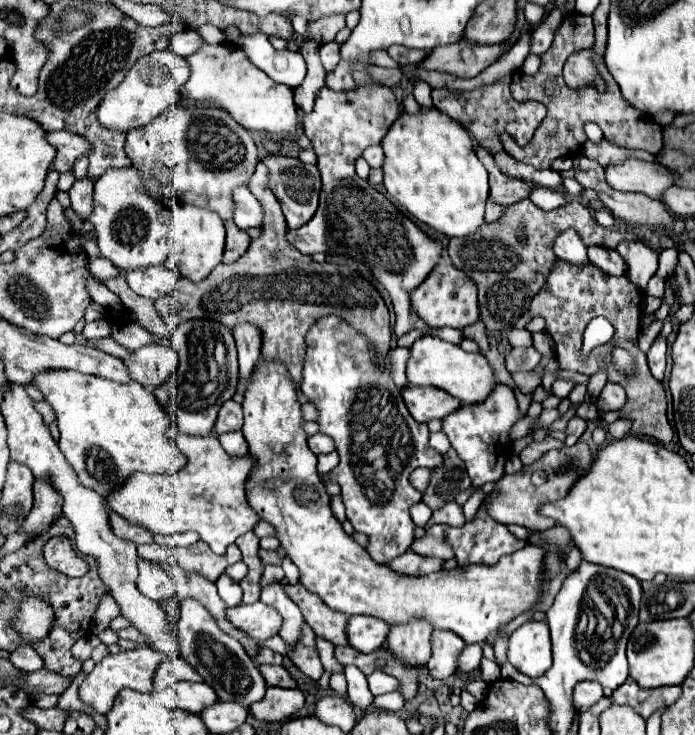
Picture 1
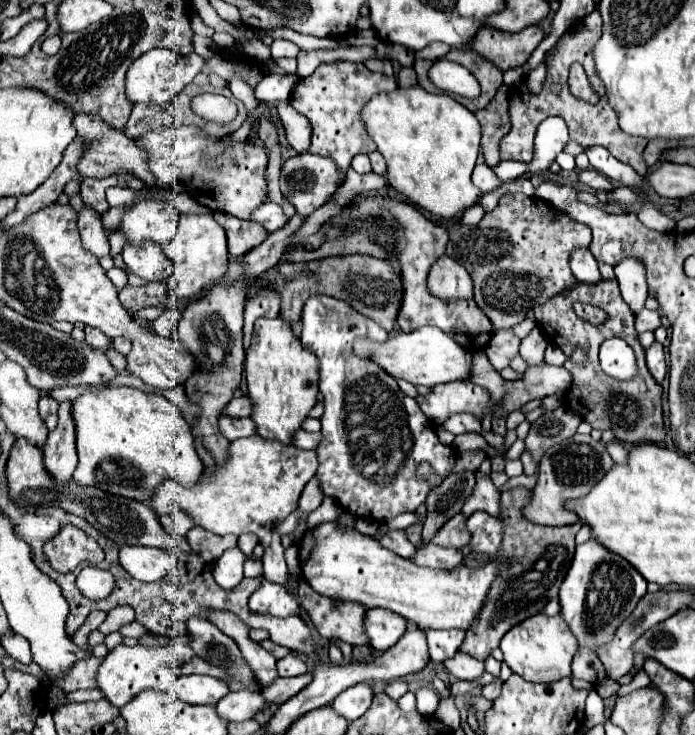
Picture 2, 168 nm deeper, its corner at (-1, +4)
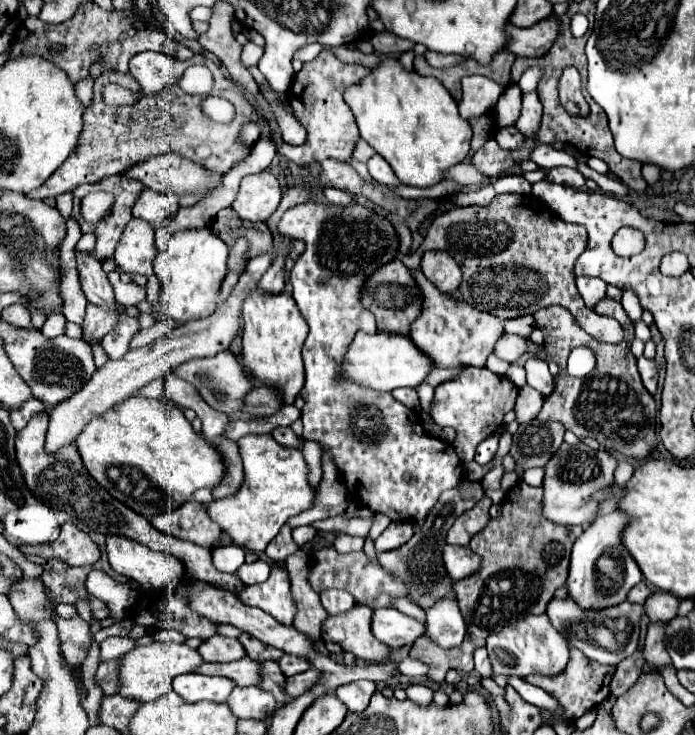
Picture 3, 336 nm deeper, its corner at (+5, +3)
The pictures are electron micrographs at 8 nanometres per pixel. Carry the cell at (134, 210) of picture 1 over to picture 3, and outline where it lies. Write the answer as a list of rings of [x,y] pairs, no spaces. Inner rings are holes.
[[[145,187],[133,205],[133,217],[141,217],[159,229],[169,223],[169,217],[173,217],[177,209],[179,205],[173,195]]]

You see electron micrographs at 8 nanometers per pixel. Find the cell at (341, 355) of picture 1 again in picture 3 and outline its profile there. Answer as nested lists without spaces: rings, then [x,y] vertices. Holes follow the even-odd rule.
[[[315,201],[301,203],[301,205],[289,209],[289,211],[283,215],[283,219],[279,221],[279,231],[281,231],[283,235],[299,237],[299,239],[303,239],[305,245],[307,245],[303,257],[299,257],[297,263],[293,265],[293,269],[291,269],[293,299],[297,301],[301,315],[303,315],[305,321],[309,323],[309,335],[307,335],[305,345],[303,345],[303,363],[305,363],[305,385],[303,385],[303,389],[301,389],[301,397],[305,399],[305,407],[301,409],[301,421],[303,421],[303,425],[305,425],[303,439],[315,439],[315,441],[319,441],[323,449],[331,451],[333,461],[335,461],[335,465],[337,465],[337,469],[339,469],[341,473],[349,473],[349,471],[351,471],[351,473],[357,475],[359,499],[361,499],[371,511],[375,511],[375,513],[385,513],[385,515],[391,517],[391,521],[423,521],[423,519],[429,515],[429,511],[433,509],[433,505],[437,503],[439,495],[441,495],[443,491],[447,491],[447,489],[457,487],[457,485],[461,483],[461,479],[463,479],[464,466],[463,463],[459,461],[459,457],[457,453],[455,453],[453,445],[449,445],[449,443],[445,443],[445,441],[441,441],[441,439],[437,439],[437,437],[427,435],[427,433],[423,431],[423,427],[421,427],[421,415],[419,415],[415,409],[409,409],[409,407],[405,407],[403,403],[399,403],[397,399],[393,399],[391,393],[373,393],[371,389],[365,389],[365,387],[359,387],[359,385],[353,385],[353,383],[347,383],[347,381],[341,381],[341,379],[339,379],[339,369],[341,369],[341,361],[343,361],[345,349],[347,349],[349,343],[353,341],[355,333],[357,333],[357,331],[367,331],[367,333],[375,333],[375,331],[377,331],[377,329],[375,329],[375,315],[373,315],[369,309],[365,309],[363,303],[361,303],[361,291],[363,291],[365,281],[367,281],[379,267],[391,263],[391,261],[395,259],[395,255],[399,253],[399,233],[395,231],[393,223],[387,219],[387,215],[385,215],[381,209],[377,209],[377,207],[365,207],[365,205],[361,205],[359,201],[353,201],[353,203],[347,205],[347,207],[329,205],[329,203],[315,203]],[[405,473],[415,475],[415,481],[413,481],[413,483],[407,483],[407,481],[403,479]]]

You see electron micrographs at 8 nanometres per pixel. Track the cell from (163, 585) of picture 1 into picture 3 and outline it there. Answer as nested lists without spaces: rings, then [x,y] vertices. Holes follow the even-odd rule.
[[[107,535],[107,557],[109,557],[109,563],[111,567],[125,575],[127,579],[133,579],[137,581],[143,589],[175,589],[177,583],[181,581],[183,577],[183,565],[181,561],[177,561],[175,557],[171,555],[165,555],[165,553],[157,553],[129,537],[121,537],[121,535]]]

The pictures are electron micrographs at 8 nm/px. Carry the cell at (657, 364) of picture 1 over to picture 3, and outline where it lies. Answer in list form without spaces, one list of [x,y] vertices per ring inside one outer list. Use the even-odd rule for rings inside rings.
[[[639,357],[637,363],[639,363],[639,373],[641,373],[641,379],[643,379],[643,385],[653,395],[655,389],[657,389],[657,367],[655,367],[655,361]]]

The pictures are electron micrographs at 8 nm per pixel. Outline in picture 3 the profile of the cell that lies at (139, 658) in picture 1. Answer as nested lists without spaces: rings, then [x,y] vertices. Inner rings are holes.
[[[155,641],[145,647],[137,647],[131,653],[127,653],[121,659],[119,667],[119,679],[121,679],[121,689],[119,695],[131,697],[137,701],[153,701],[165,693],[169,693],[171,681],[181,675],[181,673],[193,673],[203,665],[203,659],[199,651],[187,647],[185,643],[175,643],[175,641]]]

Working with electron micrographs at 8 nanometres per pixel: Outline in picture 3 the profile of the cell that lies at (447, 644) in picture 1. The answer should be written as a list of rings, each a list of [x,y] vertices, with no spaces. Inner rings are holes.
[[[441,599],[427,609],[427,637],[443,649],[461,645],[465,637],[465,621],[455,599]]]

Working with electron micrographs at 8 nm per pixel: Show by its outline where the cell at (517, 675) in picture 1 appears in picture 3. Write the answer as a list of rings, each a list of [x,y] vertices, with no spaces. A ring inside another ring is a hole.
[[[615,509],[613,513],[595,519],[575,541],[571,553],[567,589],[569,589],[569,597],[573,597],[581,607],[601,609],[601,607],[617,605],[625,601],[629,589],[643,579],[639,565],[635,563],[635,559],[631,557],[631,553],[621,541],[621,533],[625,531],[625,525],[629,525],[629,521],[631,519],[627,517],[625,511]]]

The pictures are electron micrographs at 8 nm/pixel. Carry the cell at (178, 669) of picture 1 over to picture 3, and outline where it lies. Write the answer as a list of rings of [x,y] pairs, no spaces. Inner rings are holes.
[[[243,657],[243,659],[231,661],[231,663],[203,663],[201,669],[197,669],[197,673],[229,677],[239,687],[247,687],[247,685],[259,685],[261,683],[261,669],[263,669],[261,663],[257,663],[249,657]]]

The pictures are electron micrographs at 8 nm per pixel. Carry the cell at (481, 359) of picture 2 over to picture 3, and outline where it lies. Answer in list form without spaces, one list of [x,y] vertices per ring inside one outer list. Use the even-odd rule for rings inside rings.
[[[435,367],[435,369],[429,371],[429,375],[425,377],[423,383],[429,383],[429,385],[435,387],[437,383],[443,383],[443,381],[447,381],[447,379],[453,379],[459,371],[461,371],[461,369],[439,369],[439,367]]]

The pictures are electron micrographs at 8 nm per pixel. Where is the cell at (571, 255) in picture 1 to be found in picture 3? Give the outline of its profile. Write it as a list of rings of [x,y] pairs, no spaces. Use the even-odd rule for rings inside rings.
[[[579,277],[577,279],[577,289],[583,295],[583,301],[589,309],[593,309],[601,299],[605,299],[605,291],[607,291],[607,283],[595,277]]]

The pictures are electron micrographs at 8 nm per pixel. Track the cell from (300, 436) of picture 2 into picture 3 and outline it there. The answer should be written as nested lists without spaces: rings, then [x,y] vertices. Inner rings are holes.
[[[275,427],[275,429],[271,431],[271,435],[273,435],[281,445],[285,445],[285,447],[301,447],[301,445],[303,445],[301,439],[293,433],[291,427]]]

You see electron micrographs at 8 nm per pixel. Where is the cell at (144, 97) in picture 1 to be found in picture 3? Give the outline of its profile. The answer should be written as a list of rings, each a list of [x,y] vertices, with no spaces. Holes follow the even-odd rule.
[[[145,51],[137,53],[129,61],[129,73],[139,81],[143,87],[141,95],[145,93],[159,93],[165,89],[165,85],[171,85],[175,81],[175,69],[173,69],[173,59],[155,53],[155,51]]]

